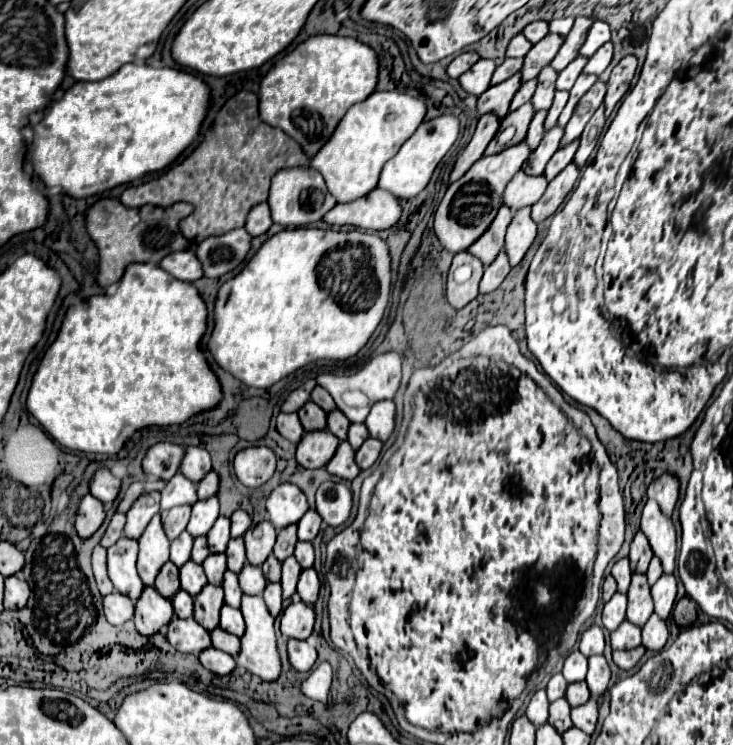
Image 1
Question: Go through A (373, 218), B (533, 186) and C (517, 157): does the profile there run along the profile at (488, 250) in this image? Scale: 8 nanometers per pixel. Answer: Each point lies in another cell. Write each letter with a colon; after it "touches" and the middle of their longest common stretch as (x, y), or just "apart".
A: apart
B: touches (509, 207)
C: touches (486, 229)

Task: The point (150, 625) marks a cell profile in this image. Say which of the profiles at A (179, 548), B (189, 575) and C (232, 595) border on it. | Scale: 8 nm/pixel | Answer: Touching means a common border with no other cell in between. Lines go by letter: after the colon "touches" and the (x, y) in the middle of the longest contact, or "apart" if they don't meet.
A: apart
B: apart
C: apart

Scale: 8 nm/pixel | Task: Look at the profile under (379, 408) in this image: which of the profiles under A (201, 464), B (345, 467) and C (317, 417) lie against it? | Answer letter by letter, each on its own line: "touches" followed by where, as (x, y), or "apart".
A: apart
B: apart
C: apart

